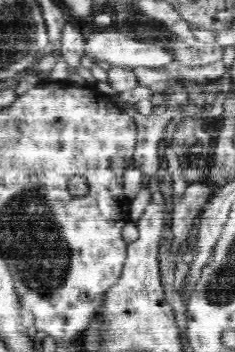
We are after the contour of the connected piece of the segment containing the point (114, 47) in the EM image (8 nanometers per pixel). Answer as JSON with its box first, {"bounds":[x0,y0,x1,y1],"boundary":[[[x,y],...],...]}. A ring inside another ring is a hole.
{"bounds":[86,26,174,68],"boundary":[[[113,26],[94,30],[86,41],[86,55],[98,64],[136,68],[160,68],[170,64],[174,57],[154,43],[136,42],[132,38],[122,38]]]}

